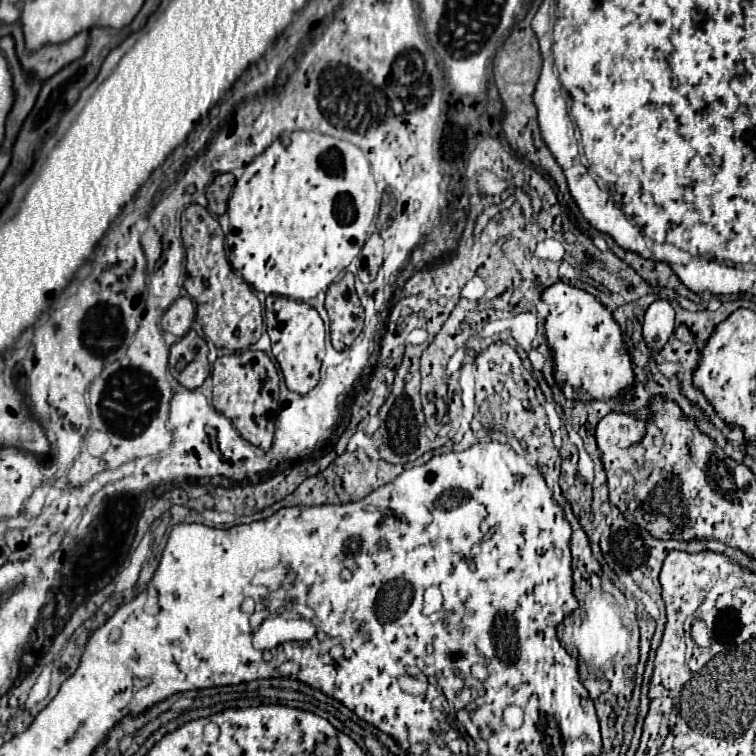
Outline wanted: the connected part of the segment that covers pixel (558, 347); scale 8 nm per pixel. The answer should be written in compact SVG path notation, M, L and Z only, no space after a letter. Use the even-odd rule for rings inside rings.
M555 282L541 292L541 300L549 304L545 338L553 352L555 382L567 400L621 398L625 390L633 388L635 374L623 332L613 314L593 294L565 282Z

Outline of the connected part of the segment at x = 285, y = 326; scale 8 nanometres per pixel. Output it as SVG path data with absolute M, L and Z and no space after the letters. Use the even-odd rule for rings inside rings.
M267 296L265 322L273 344L273 356L279 362L285 384L297 394L307 394L319 382L319 368L325 356L325 328L319 312L299 300L285 296Z

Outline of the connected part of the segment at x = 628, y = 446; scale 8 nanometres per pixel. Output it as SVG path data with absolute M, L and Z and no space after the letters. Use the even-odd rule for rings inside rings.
M655 398L653 422L649 424L627 414L607 414L595 428L595 440L607 474L609 500L629 522L645 528L659 540L731 542L727 538L727 518L739 518L743 514L743 478L747 478L747 466L727 458L709 436L697 430L693 420L683 416L675 402Z

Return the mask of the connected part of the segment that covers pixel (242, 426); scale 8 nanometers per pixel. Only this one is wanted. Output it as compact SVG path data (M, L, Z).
M245 350L221 356L213 364L213 406L225 414L239 434L257 448L269 450L279 414L279 374L265 352Z

